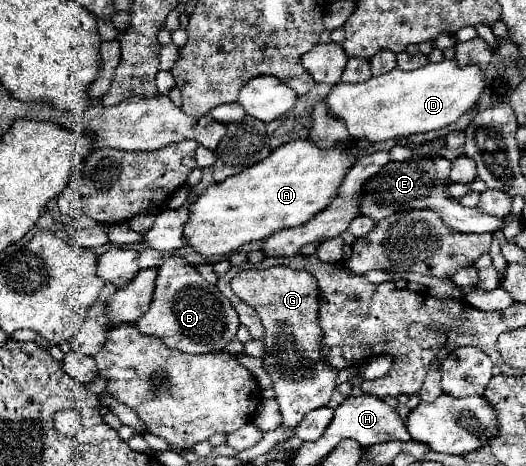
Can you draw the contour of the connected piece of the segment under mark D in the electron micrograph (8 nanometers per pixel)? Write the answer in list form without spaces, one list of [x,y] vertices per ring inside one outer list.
[[[455,61],[427,63],[415,71],[393,69],[365,83],[337,83],[325,97],[327,113],[343,119],[355,141],[387,141],[413,133],[427,133],[455,123],[469,111],[483,91],[485,79],[477,65],[459,67]]]

